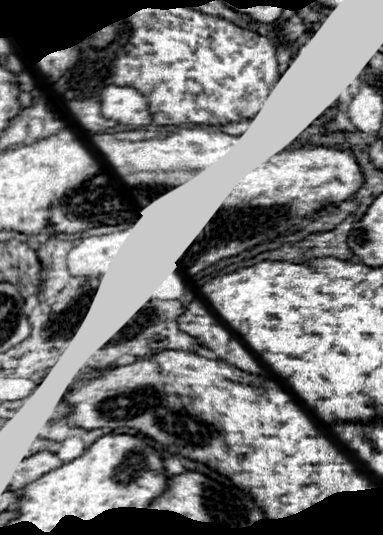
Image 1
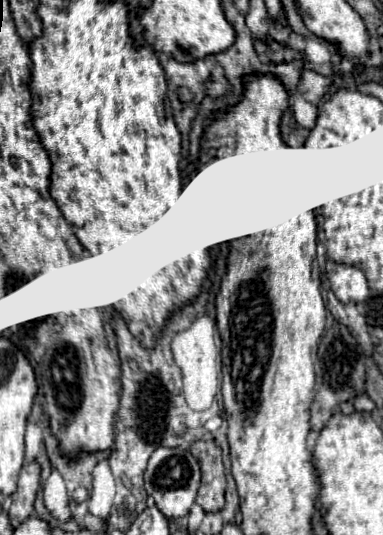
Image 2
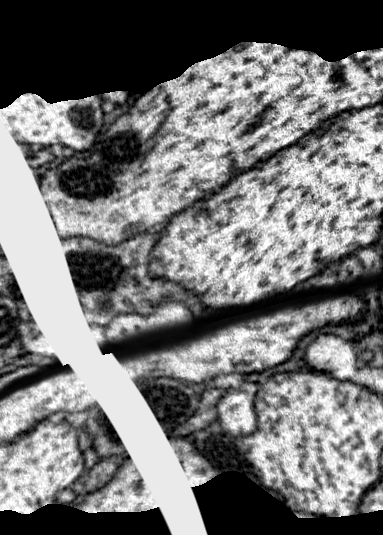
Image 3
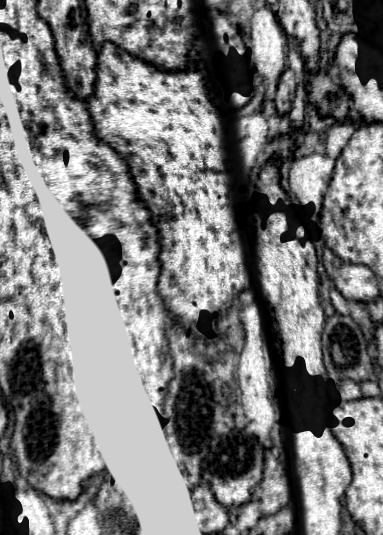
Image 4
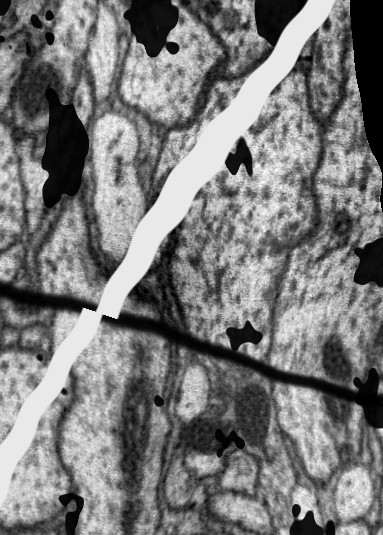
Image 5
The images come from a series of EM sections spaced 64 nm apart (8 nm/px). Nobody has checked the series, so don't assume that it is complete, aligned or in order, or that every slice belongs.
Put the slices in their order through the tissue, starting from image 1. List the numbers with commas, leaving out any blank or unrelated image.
1, 2, 3, 4, 5

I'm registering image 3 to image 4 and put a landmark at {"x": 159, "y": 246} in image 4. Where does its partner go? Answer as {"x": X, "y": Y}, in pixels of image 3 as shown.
{"x": 213, "y": 197}

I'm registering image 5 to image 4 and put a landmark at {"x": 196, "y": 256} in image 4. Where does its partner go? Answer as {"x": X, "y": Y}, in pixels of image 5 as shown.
{"x": 247, "y": 299}

